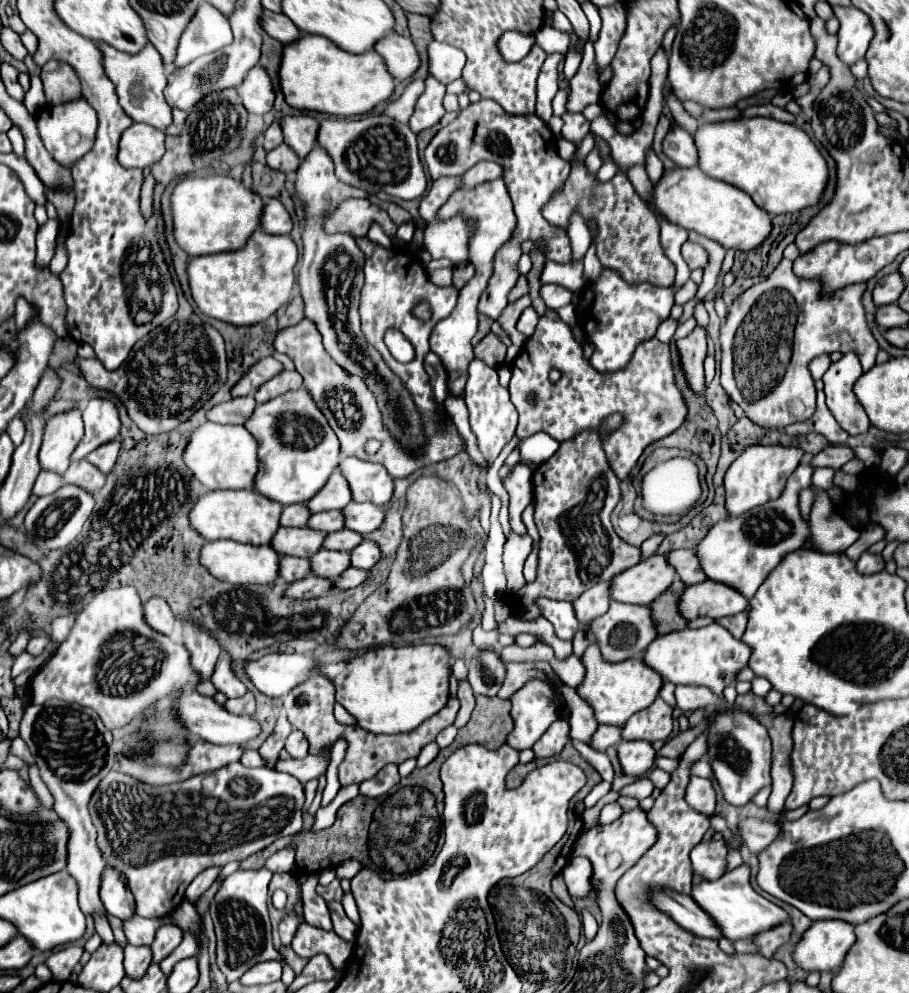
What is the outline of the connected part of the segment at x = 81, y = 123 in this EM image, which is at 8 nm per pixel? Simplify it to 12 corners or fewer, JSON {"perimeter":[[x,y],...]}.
{"perimeter":[[85,96],[41,106],[47,152],[71,168],[93,148],[97,112]]}

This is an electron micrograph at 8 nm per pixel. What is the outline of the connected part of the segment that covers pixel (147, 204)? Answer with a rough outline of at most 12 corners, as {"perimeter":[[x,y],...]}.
{"perimeter":[[151,174],[141,186],[141,214],[145,220],[153,212],[153,180]]}

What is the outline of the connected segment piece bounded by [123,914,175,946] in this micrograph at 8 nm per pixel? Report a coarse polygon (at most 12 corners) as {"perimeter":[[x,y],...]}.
{"perimeter":[[133,916],[123,922],[127,944],[149,944],[171,916]]}

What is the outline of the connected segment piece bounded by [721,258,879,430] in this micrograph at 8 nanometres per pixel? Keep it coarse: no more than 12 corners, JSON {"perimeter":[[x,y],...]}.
{"perimeter":[[783,258],[721,324],[721,386],[755,424],[811,418],[809,362],[879,346],[865,284]]}

